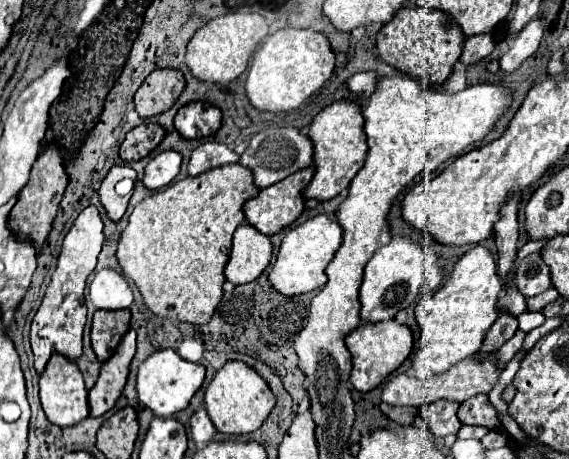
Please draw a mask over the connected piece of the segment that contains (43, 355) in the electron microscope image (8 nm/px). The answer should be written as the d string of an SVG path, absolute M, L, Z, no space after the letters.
M87 206L67 232L63 240L63 250L57 260L57 268L51 276L51 284L45 292L45 298L31 322L31 348L35 356L35 370L41 374L49 356L59 352L71 360L77 360L83 352L83 326L87 320L87 306L85 306L85 284L89 274L95 270L97 256L103 246L103 222L99 210L95 206Z

